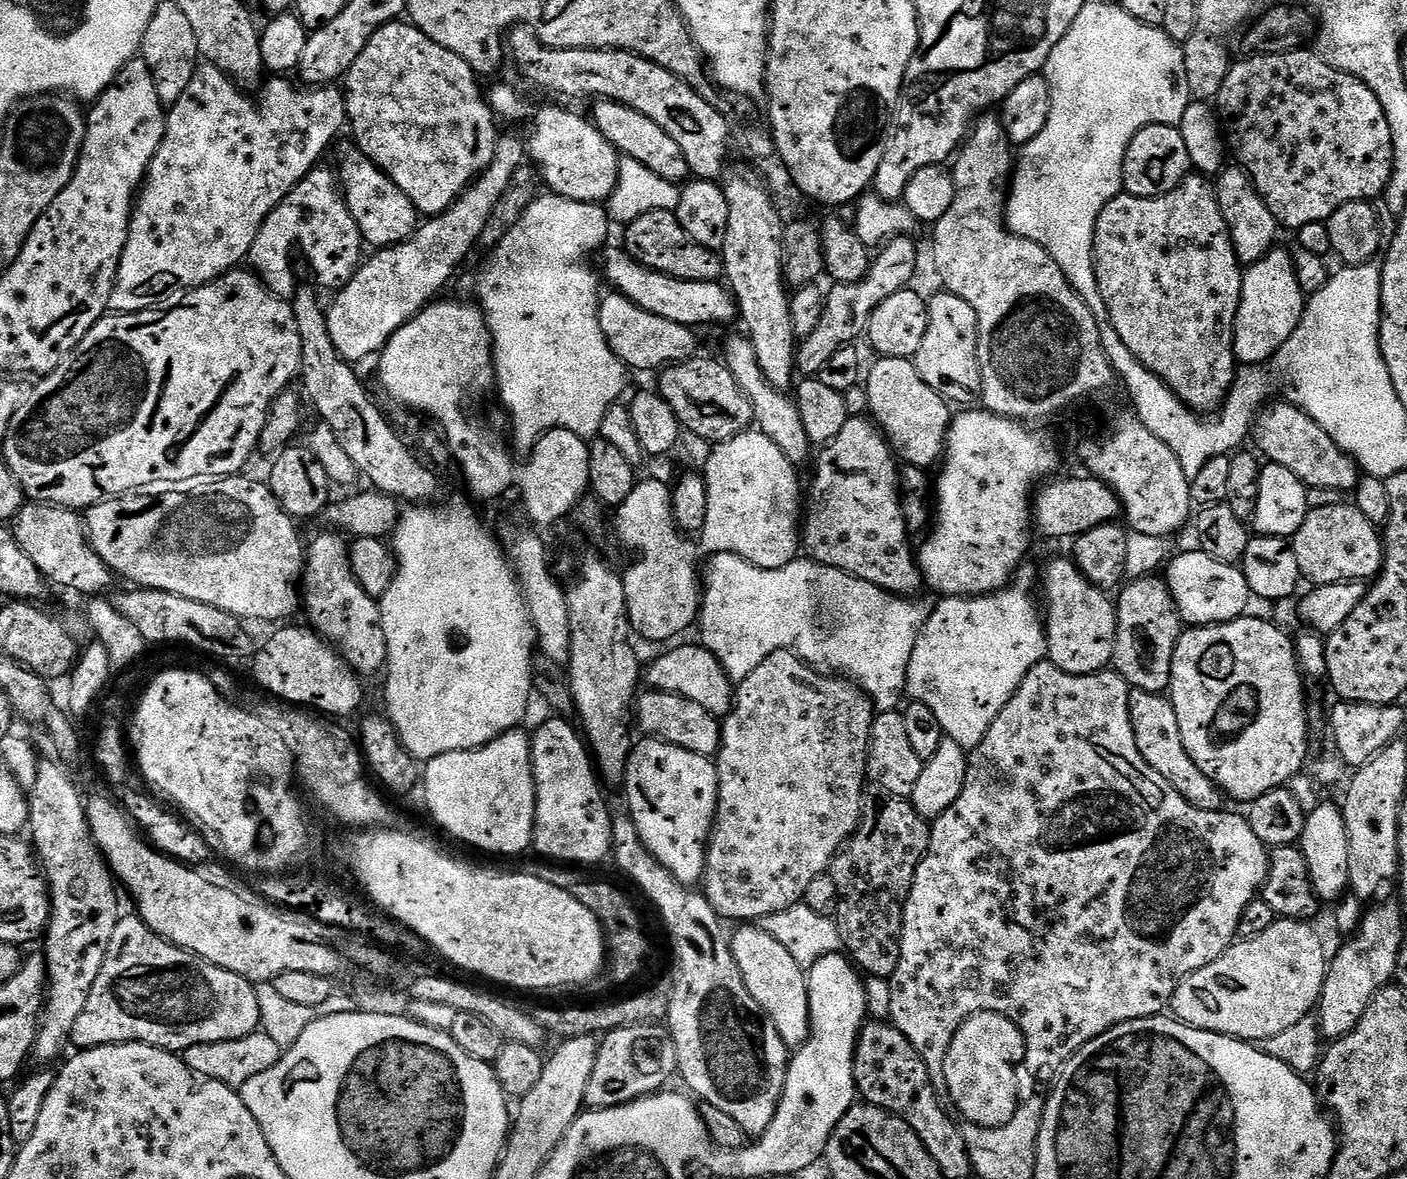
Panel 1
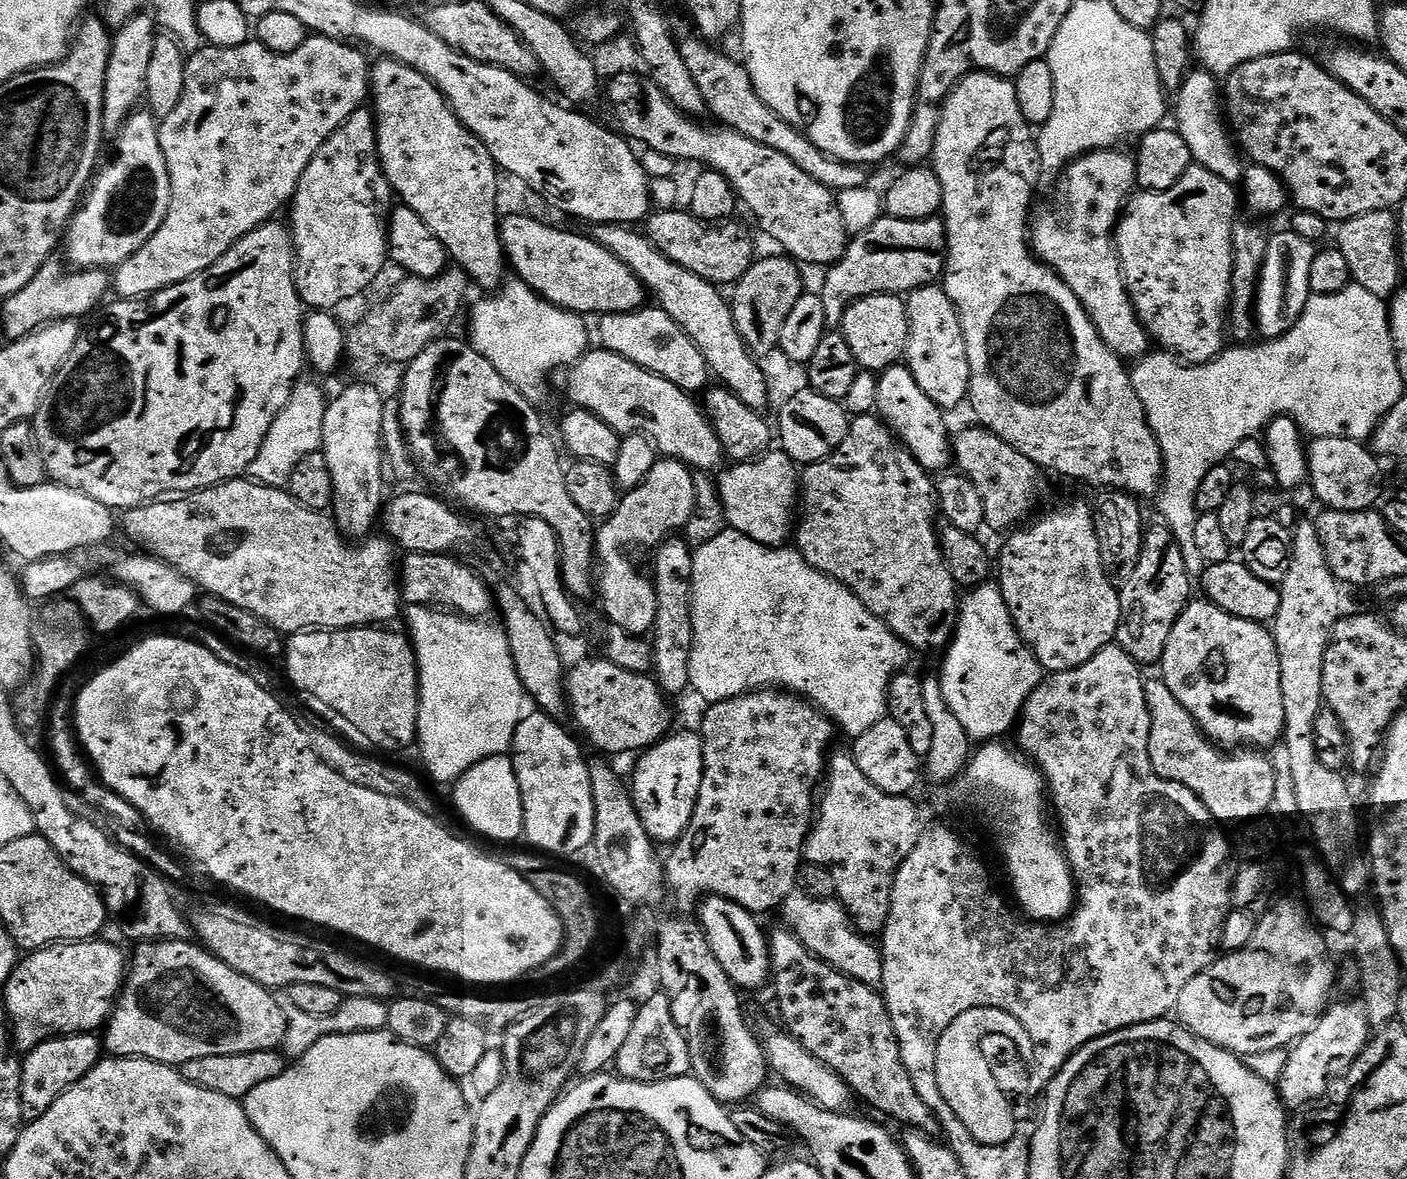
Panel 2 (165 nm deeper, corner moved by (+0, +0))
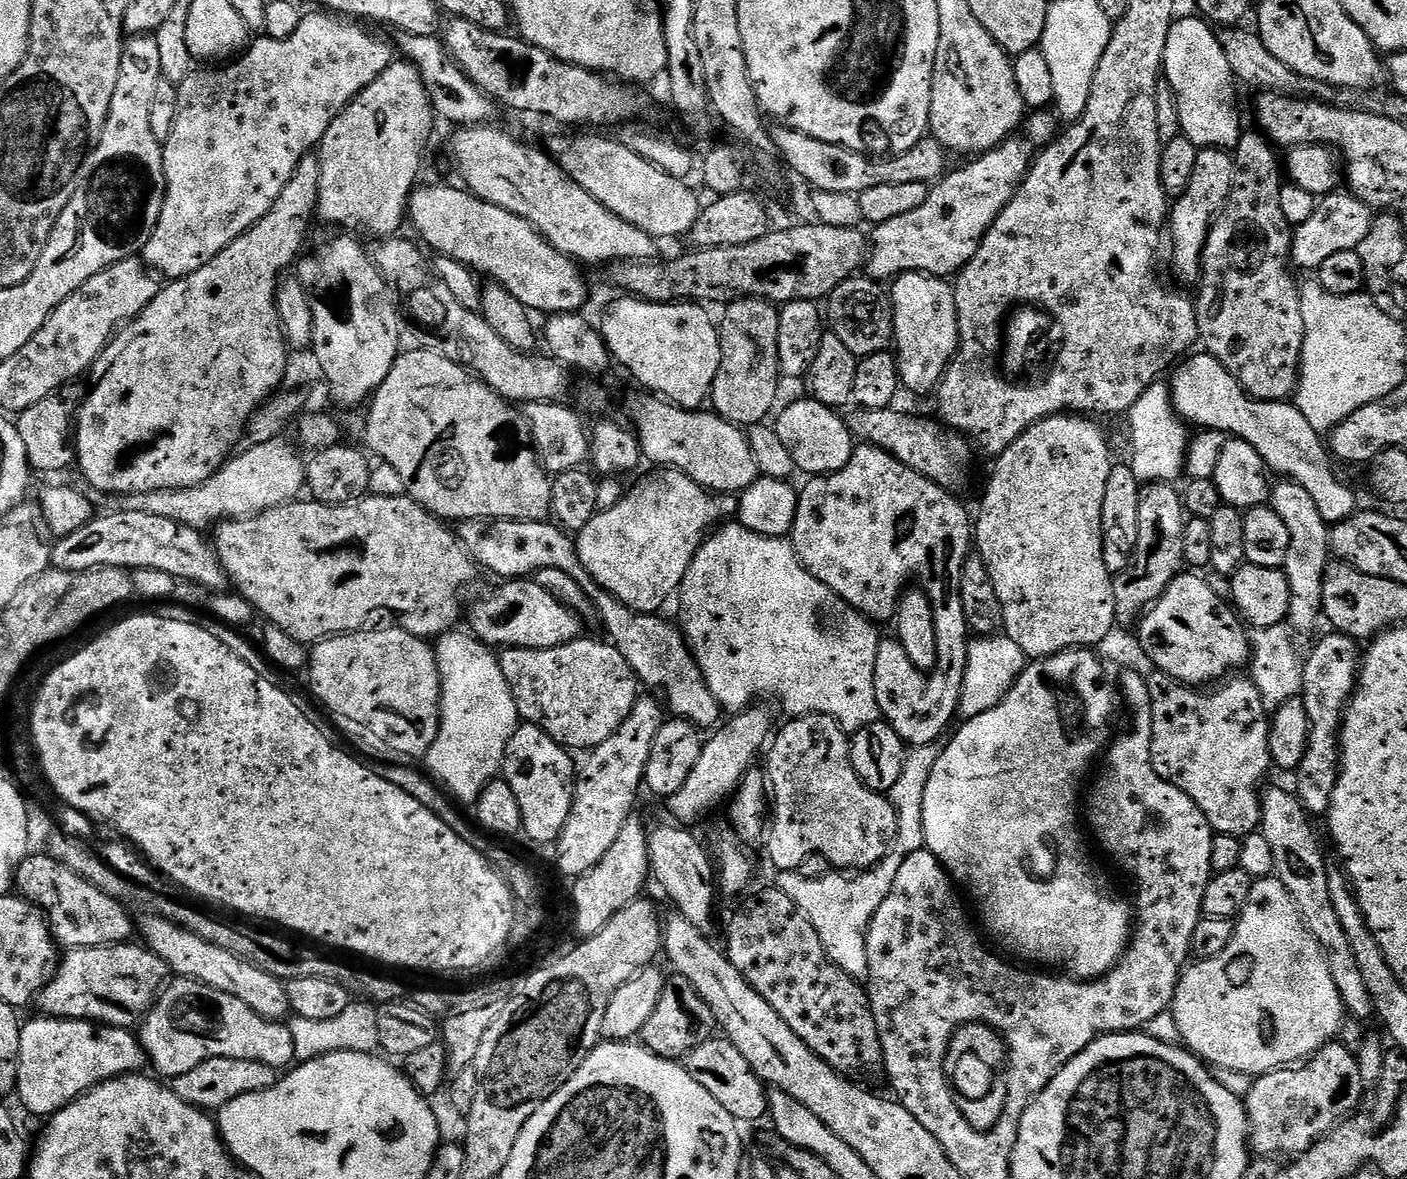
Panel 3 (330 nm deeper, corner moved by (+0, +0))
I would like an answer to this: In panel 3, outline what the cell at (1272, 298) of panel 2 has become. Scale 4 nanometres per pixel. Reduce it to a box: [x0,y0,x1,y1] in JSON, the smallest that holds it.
[1292,190,1374,270]

